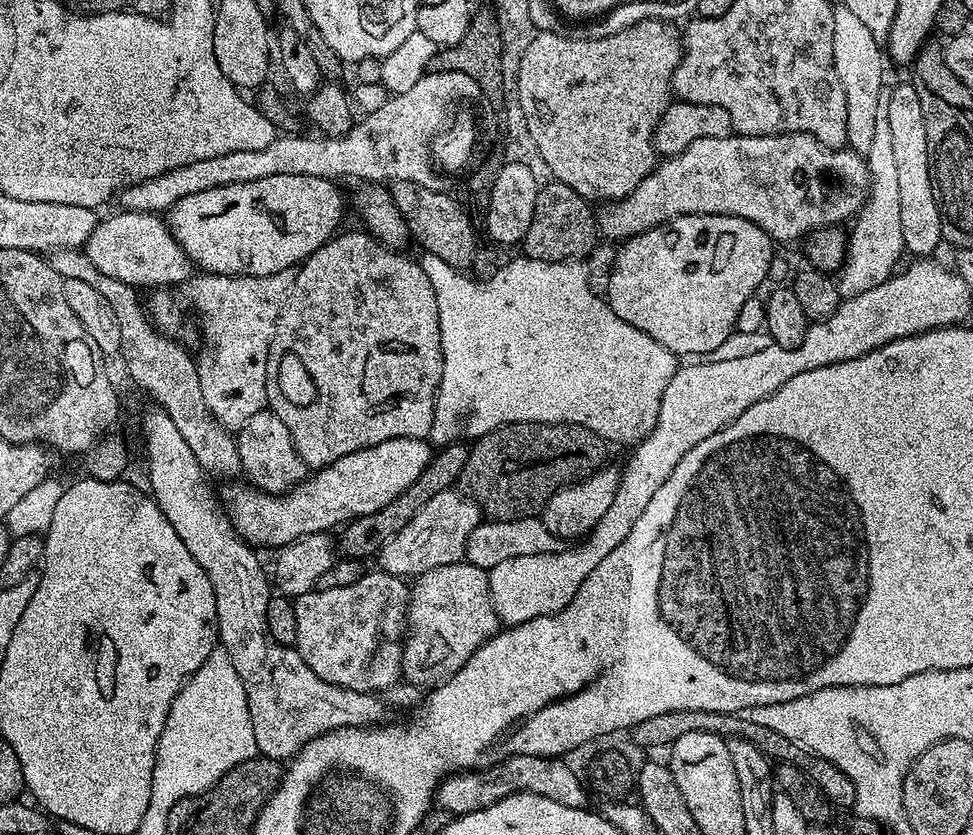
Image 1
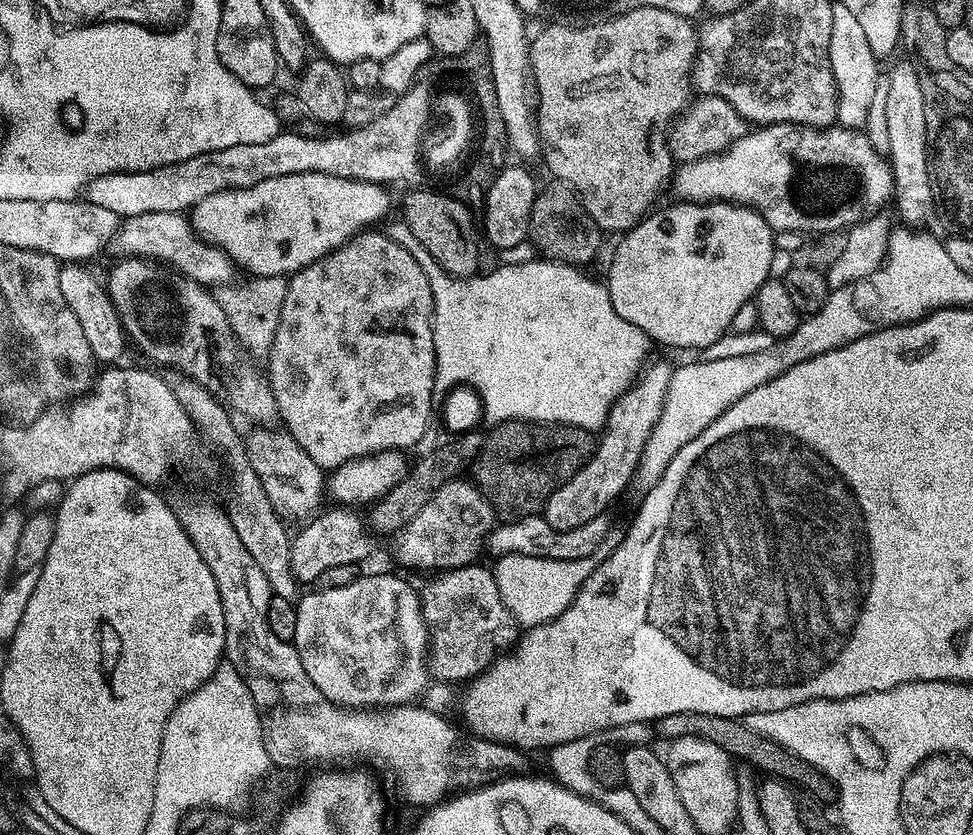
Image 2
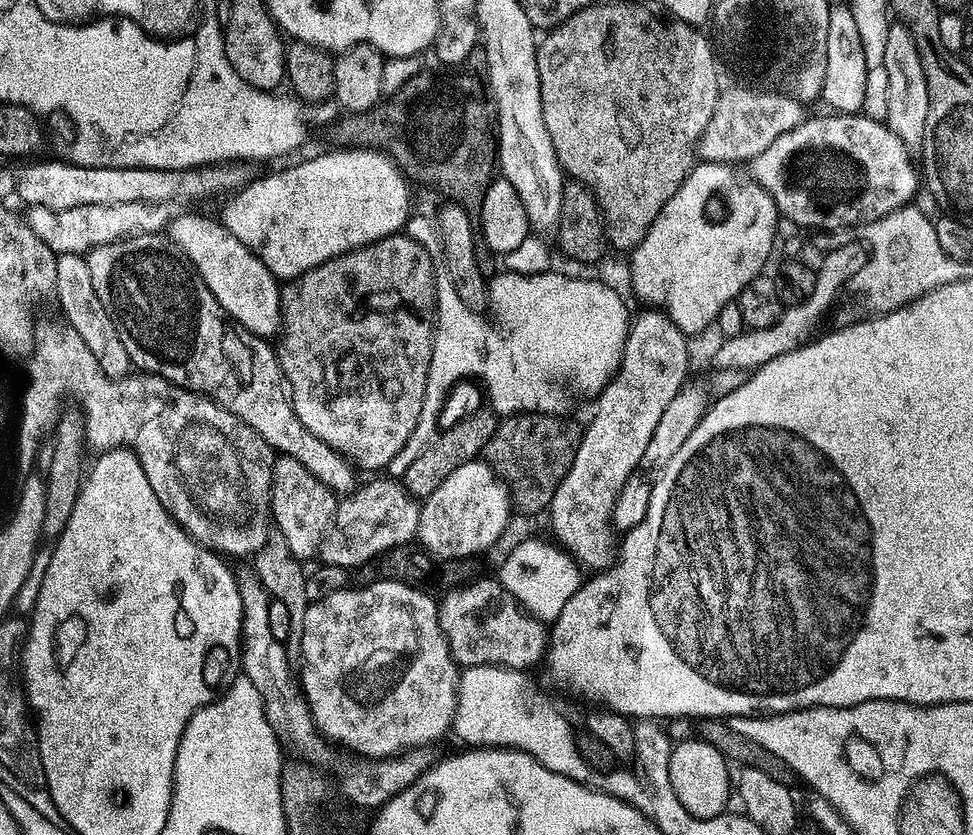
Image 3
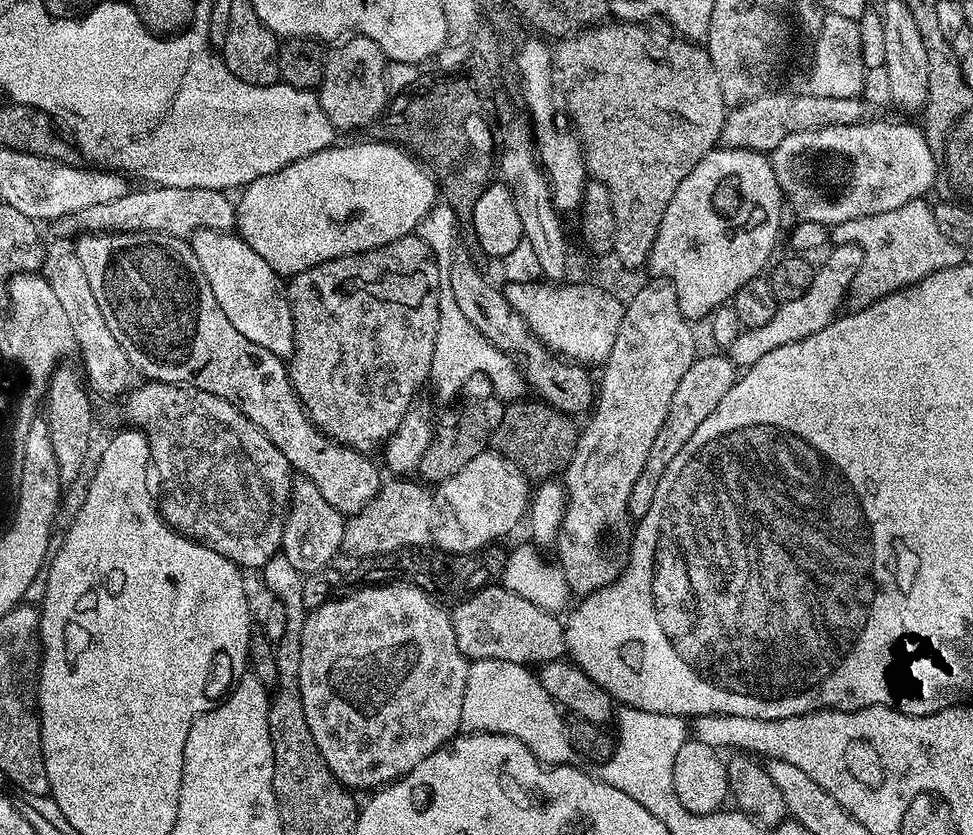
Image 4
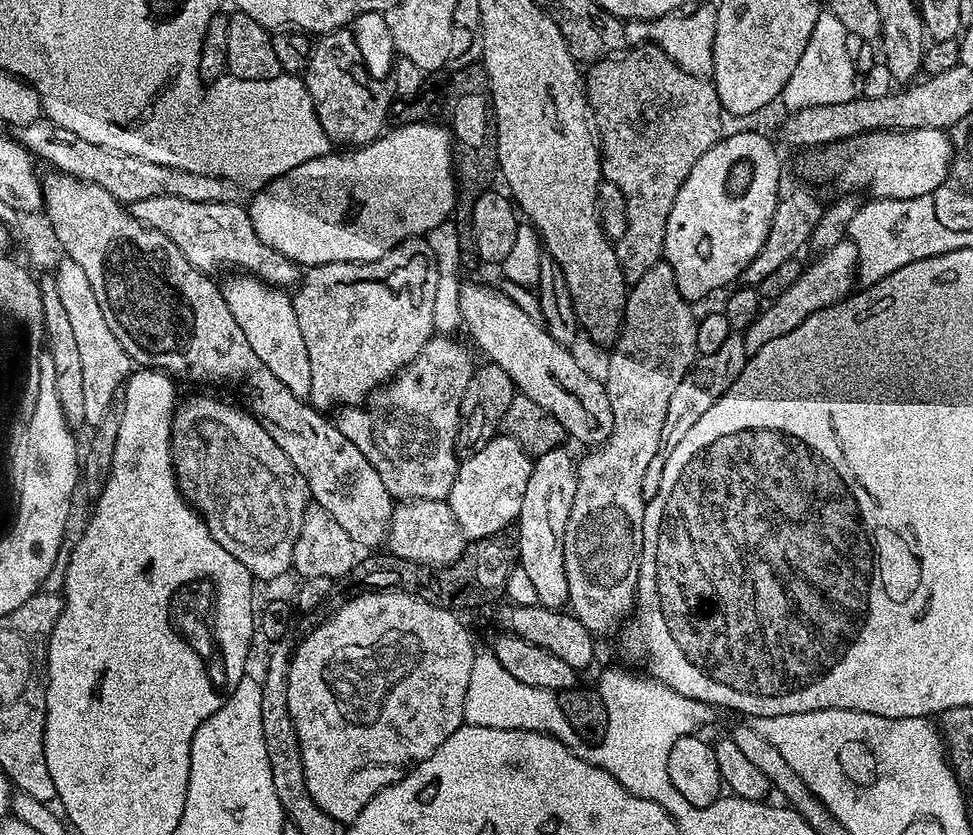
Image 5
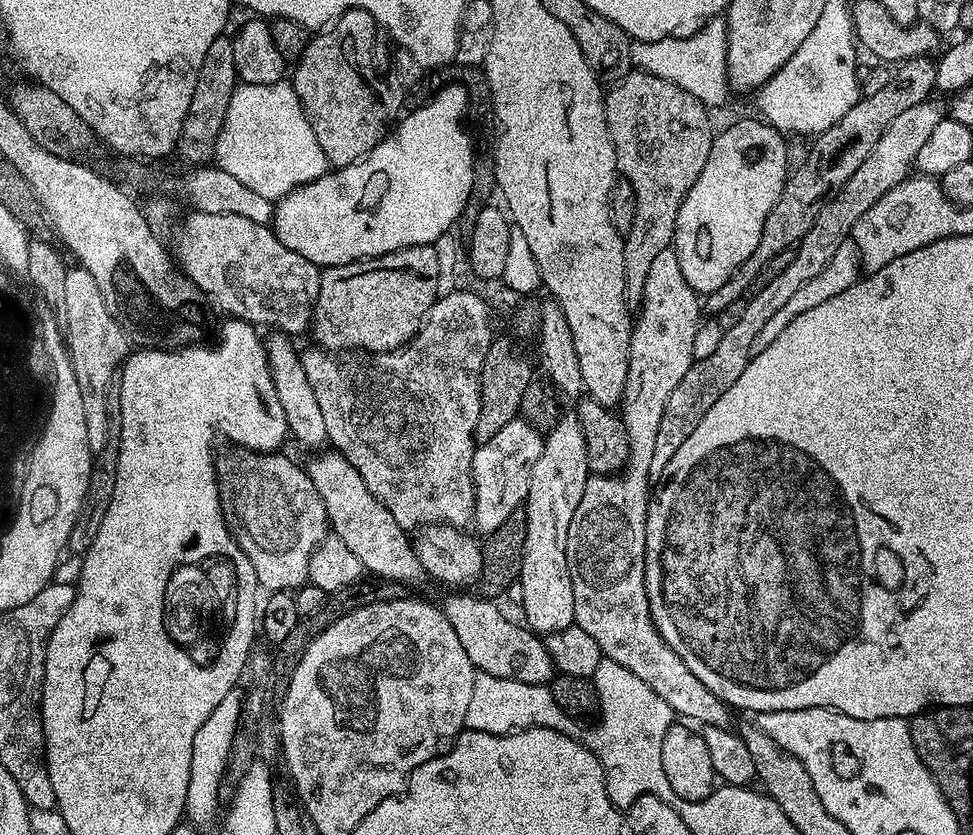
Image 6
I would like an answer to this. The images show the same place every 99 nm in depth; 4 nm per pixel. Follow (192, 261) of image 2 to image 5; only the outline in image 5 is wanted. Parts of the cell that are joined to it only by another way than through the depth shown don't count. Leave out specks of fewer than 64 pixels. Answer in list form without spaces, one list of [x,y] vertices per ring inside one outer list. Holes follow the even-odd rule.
[[[236,274],[223,289],[226,306],[230,306],[230,314],[234,314],[234,322],[242,326],[242,334],[246,334],[246,342],[250,342],[250,350],[262,358],[262,362],[290,394],[301,398],[312,395],[310,382],[310,354],[306,350],[306,338],[302,338],[302,329],[298,326],[298,314],[294,314],[292,296],[285,289],[269,287],[257,276]]]

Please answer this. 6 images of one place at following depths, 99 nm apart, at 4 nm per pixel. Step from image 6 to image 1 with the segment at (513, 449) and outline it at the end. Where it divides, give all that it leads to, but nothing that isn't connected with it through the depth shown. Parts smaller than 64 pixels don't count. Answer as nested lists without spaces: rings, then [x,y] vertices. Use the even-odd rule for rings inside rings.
[[[449,490],[442,494],[434,494],[390,542],[380,547],[378,553],[379,571],[388,572],[401,578],[415,578],[426,570],[434,570],[438,566],[450,566],[464,559],[464,547],[474,534],[474,526],[482,522],[480,507],[459,490]]]

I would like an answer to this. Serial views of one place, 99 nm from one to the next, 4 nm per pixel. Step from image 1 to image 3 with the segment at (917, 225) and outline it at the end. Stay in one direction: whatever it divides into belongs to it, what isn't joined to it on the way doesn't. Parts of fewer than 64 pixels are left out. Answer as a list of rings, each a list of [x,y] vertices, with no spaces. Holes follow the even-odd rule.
[[[899,22],[893,23],[886,34],[886,54],[882,65],[886,68],[888,81],[888,129],[909,150],[919,149],[924,143],[926,110],[930,106],[930,98],[926,90],[926,74],[922,74],[922,58],[918,58],[918,46],[914,46],[914,38],[910,38],[904,25]]]

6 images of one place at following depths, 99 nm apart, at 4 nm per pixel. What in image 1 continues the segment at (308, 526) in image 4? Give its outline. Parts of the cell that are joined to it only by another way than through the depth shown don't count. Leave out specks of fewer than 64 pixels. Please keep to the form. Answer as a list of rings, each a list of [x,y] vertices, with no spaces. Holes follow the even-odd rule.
[[[265,410],[254,414],[235,433],[238,446],[238,458],[240,459],[241,473],[249,476],[251,483],[259,491],[279,494],[288,492],[295,484],[300,484],[308,479],[310,469],[302,462],[298,450],[294,450],[294,442],[290,438],[290,430],[286,430],[282,418],[271,410]]]

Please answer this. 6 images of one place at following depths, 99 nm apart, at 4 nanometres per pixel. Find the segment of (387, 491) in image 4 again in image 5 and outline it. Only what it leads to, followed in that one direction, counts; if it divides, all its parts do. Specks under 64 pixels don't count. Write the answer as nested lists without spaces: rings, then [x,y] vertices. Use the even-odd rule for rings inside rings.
[[[406,500],[392,509],[392,523],[386,537],[391,555],[406,558],[410,562],[430,564],[434,568],[446,568],[464,553],[466,541],[454,514],[444,500]]]

